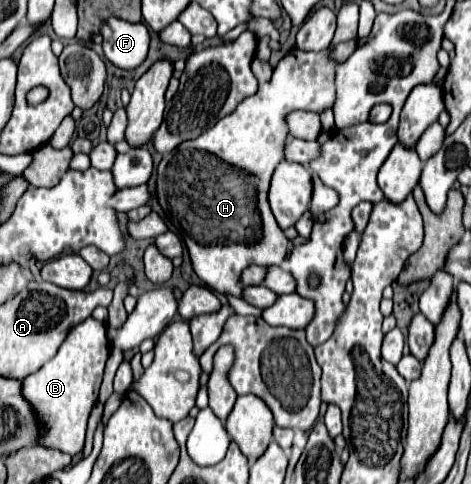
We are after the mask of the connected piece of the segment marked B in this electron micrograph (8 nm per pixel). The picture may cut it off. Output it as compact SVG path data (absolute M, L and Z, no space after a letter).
M93 317L73 327L59 347L57 355L47 361L37 373L23 379L23 395L45 425L45 435L39 441L43 447L57 447L69 455L79 455L85 447L85 429L89 413L99 397L103 367L110 354L107 327Z

